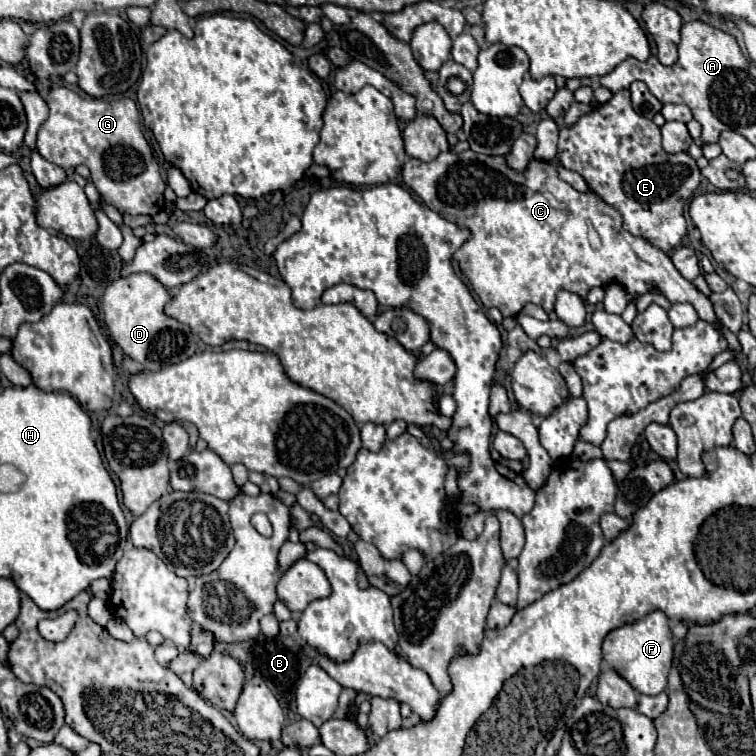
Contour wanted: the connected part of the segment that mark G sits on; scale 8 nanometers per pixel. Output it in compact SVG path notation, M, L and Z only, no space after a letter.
M60 85L50 89L46 103L50 107L50 117L40 127L36 141L36 149L46 161L62 169L86 165L104 203L112 203L120 213L152 217L164 209L166 183L142 135L140 113L132 99L104 101Z

